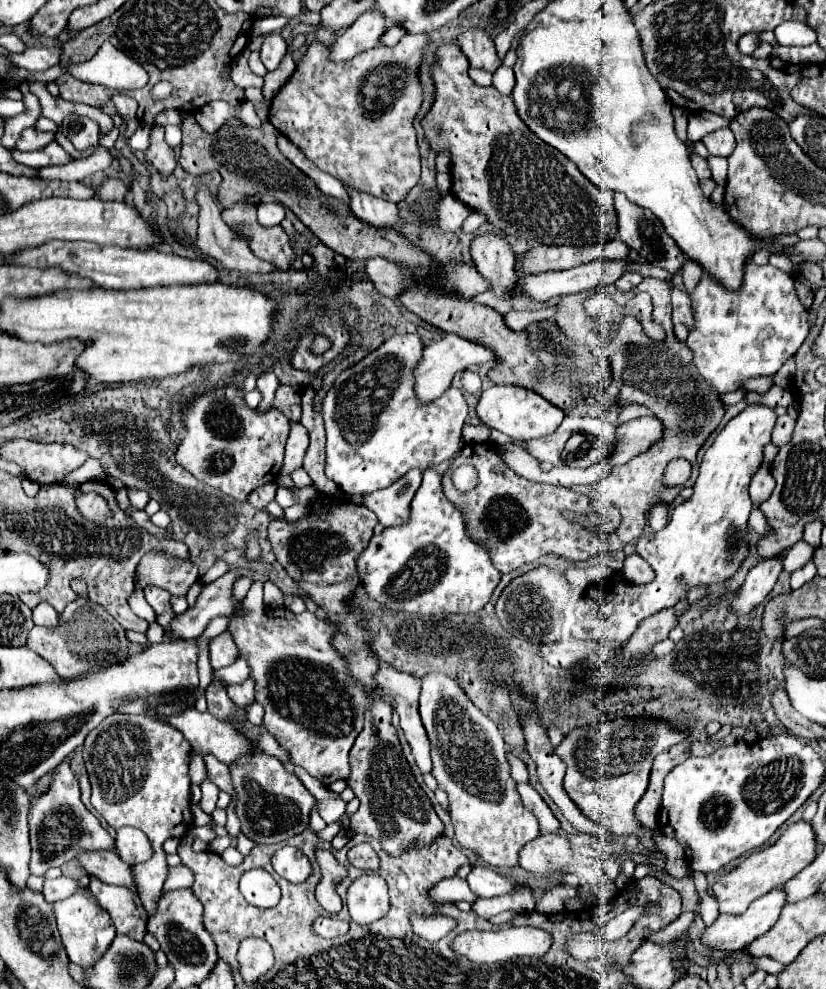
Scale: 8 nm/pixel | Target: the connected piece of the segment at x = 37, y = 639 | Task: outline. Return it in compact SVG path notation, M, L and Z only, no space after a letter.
M85 592L75 602L67 604L61 614L61 622L55 630L35 626L27 636L27 646L45 658L61 678L75 678L91 668L107 668L115 662L123 662L129 656L129 642L125 630L113 616L109 616L99 604L85 598Z

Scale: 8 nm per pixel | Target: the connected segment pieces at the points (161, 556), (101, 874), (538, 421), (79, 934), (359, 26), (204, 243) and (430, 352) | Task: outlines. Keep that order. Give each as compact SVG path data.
M163 550L145 552L137 568L137 586L145 588L147 584L157 584L177 596L187 594L189 586L198 579L198 568L189 558L183 560Z
M79 852L77 860L89 874L95 874L99 880L137 892L133 866L125 864L119 856L115 856L115 852Z
M501 384L501 386L487 388L479 398L477 414L489 428L495 428L511 436L513 440L523 440L523 442L555 432L561 420L565 418L565 414L557 406L549 404L543 396L539 396L537 392L529 392L527 388L519 388L515 384L507 384L507 386Z
M79 888L75 894L55 902L53 906L55 906L57 926L59 926L63 946L67 950L69 960L81 968L95 966L95 962L103 956L103 952L111 946L111 940L115 938L115 928L107 916L107 912L103 912L103 908L99 908L99 902L95 900L95 896L91 894L89 888Z
M369 10L361 14L355 24L351 24L329 48L329 60L331 62L347 62L359 52L371 50L379 46L379 38L385 32L387 22L383 14L377 10Z
M199 188L199 194L197 194L197 200L199 200L199 238L197 238L197 246L203 254L207 254L209 258L217 260L219 266L227 268L227 270L239 270L239 272L245 272L245 274L253 274L253 272L261 272L261 274L267 274L267 272L273 272L275 268L269 264L269 262L263 262L259 260L247 246L247 242L243 242L243 238L237 238L235 232L223 222L221 218L221 210L219 206L215 204L211 192L207 188Z
M455 334L443 336L439 342L423 348L423 360L419 360L419 364L415 366L415 396L417 396L419 404L429 404L429 402L437 400L451 386L451 380L457 372L461 372L469 366L485 364L485 362L493 362L493 360L495 360L493 352L477 342L465 340Z

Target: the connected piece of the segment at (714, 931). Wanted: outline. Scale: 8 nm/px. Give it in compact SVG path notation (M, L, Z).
M775 888L769 894L757 898L755 902L751 902L751 906L743 914L739 914L739 916L725 916L725 914L721 914L711 926L707 926L703 930L701 942L703 942L703 946L707 946L711 950L737 952L737 950L745 948L747 944L751 944L751 940L755 940L763 932L767 932L775 924L775 920L779 918L779 912L781 912L783 906L785 906L785 892L779 890L779 888Z

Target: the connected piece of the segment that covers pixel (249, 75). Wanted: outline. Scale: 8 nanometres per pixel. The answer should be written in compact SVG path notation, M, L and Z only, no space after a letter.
M243 50L235 60L233 60L233 72L231 72L231 80L234 84L245 90L248 87L263 88L263 78L255 76L249 66L247 66L247 56L249 50Z

